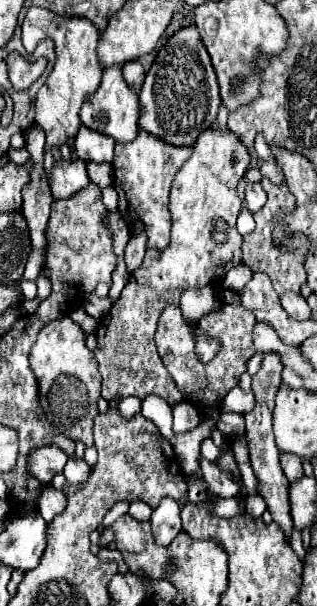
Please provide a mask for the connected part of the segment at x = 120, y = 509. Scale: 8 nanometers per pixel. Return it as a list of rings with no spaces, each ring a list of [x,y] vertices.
[[[118,501],[108,513],[106,513],[106,517],[104,517],[104,527],[110,527],[118,517],[122,517],[122,515],[126,515],[126,503],[124,501]]]

